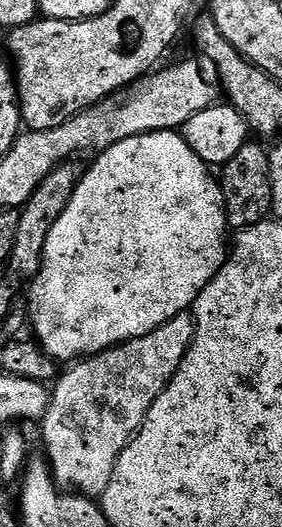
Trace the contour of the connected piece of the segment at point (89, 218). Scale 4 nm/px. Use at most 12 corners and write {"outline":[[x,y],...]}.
{"outline":[[174,131],[102,152],[31,287],[79,361],[190,312],[229,254]]}

